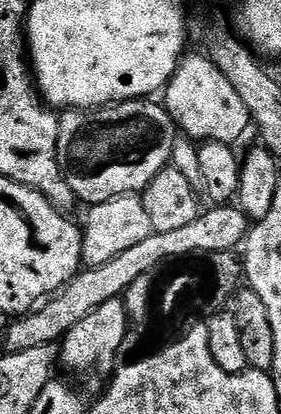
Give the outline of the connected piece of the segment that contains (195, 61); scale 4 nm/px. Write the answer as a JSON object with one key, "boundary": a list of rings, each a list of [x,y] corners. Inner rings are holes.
{"boundary":[[[188,53],[179,64],[179,69],[165,87],[165,105],[176,127],[196,144],[220,142],[235,146],[243,138],[243,133],[252,129],[251,113],[245,108],[237,88],[225,80],[225,76],[202,53]]]}

